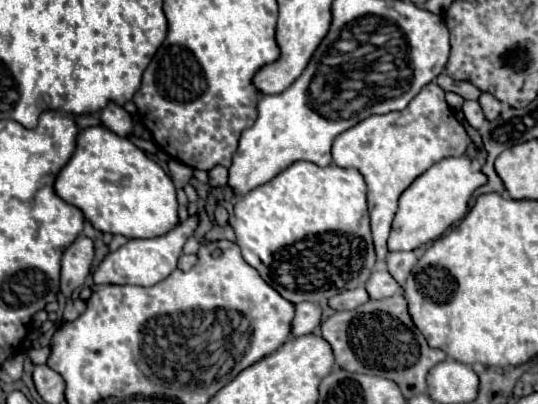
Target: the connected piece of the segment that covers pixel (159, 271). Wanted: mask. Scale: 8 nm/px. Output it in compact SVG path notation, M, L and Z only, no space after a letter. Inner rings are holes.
M198 214L188 216L178 228L168 232L166 236L160 238L150 238L150 240L128 240L124 246L120 246L116 252L108 254L100 266L94 272L94 286L100 284L138 284L138 286L154 286L162 282L174 268L176 262L182 254L184 242L194 234L198 228Z

